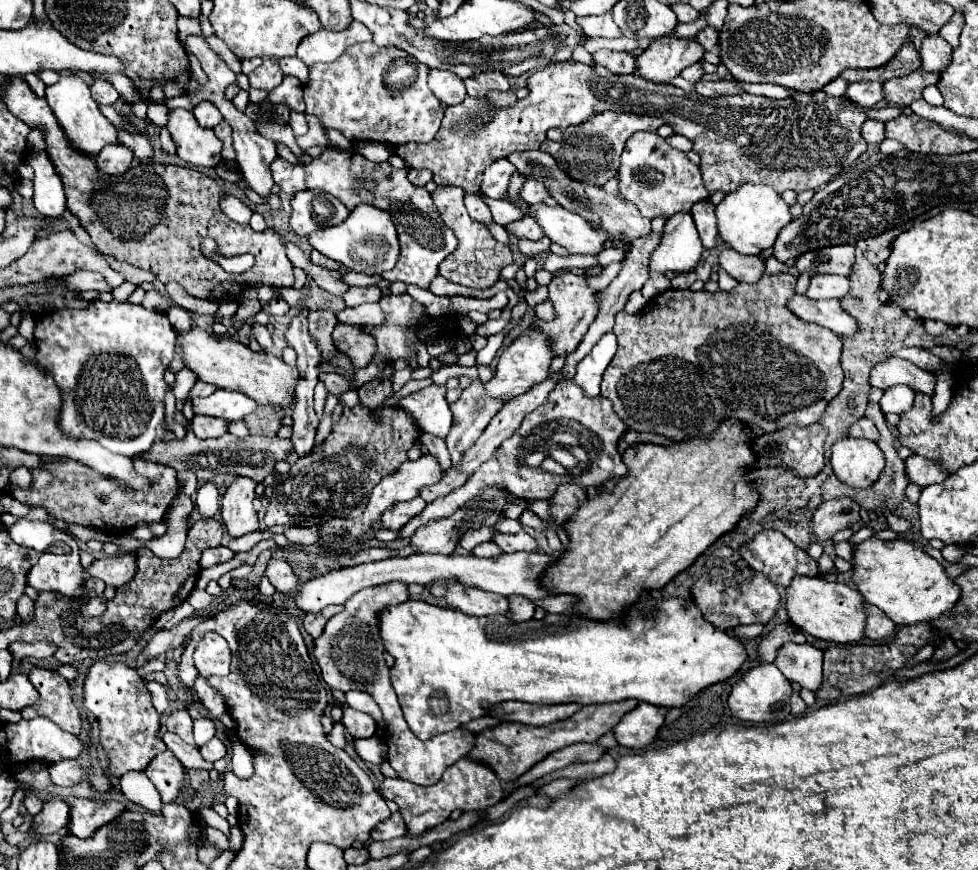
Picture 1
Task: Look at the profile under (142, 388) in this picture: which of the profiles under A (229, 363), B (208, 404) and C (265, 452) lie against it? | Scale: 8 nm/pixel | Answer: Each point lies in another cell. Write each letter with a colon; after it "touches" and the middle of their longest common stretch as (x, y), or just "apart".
A: touches (175, 339)
B: apart
C: touches (150, 449)

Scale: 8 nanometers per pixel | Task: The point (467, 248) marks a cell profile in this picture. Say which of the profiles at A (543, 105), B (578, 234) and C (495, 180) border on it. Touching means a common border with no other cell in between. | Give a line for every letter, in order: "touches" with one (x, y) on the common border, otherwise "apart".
A: touches (453, 185)
B: apart
C: apart

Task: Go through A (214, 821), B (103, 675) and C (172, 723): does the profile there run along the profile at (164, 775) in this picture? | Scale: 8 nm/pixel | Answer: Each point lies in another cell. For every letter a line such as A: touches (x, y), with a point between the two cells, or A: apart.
A: apart
B: touches (153, 758)
C: apart

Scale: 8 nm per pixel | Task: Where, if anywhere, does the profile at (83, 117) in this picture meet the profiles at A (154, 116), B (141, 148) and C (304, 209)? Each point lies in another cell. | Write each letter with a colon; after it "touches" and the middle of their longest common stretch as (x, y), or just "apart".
A: apart
B: touches (116, 135)
C: apart

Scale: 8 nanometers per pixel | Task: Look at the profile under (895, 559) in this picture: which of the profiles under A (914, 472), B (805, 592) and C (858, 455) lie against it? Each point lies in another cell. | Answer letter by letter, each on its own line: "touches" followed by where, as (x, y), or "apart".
A: apart
B: touches (861, 594)
C: apart

